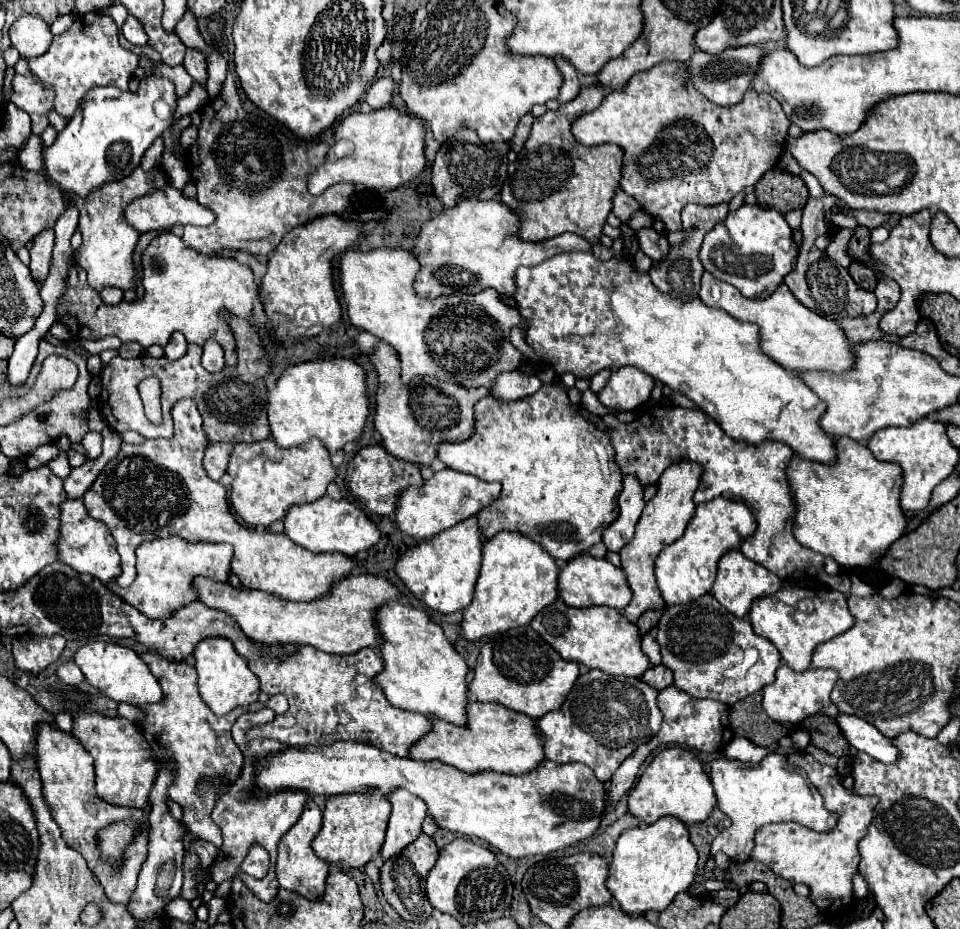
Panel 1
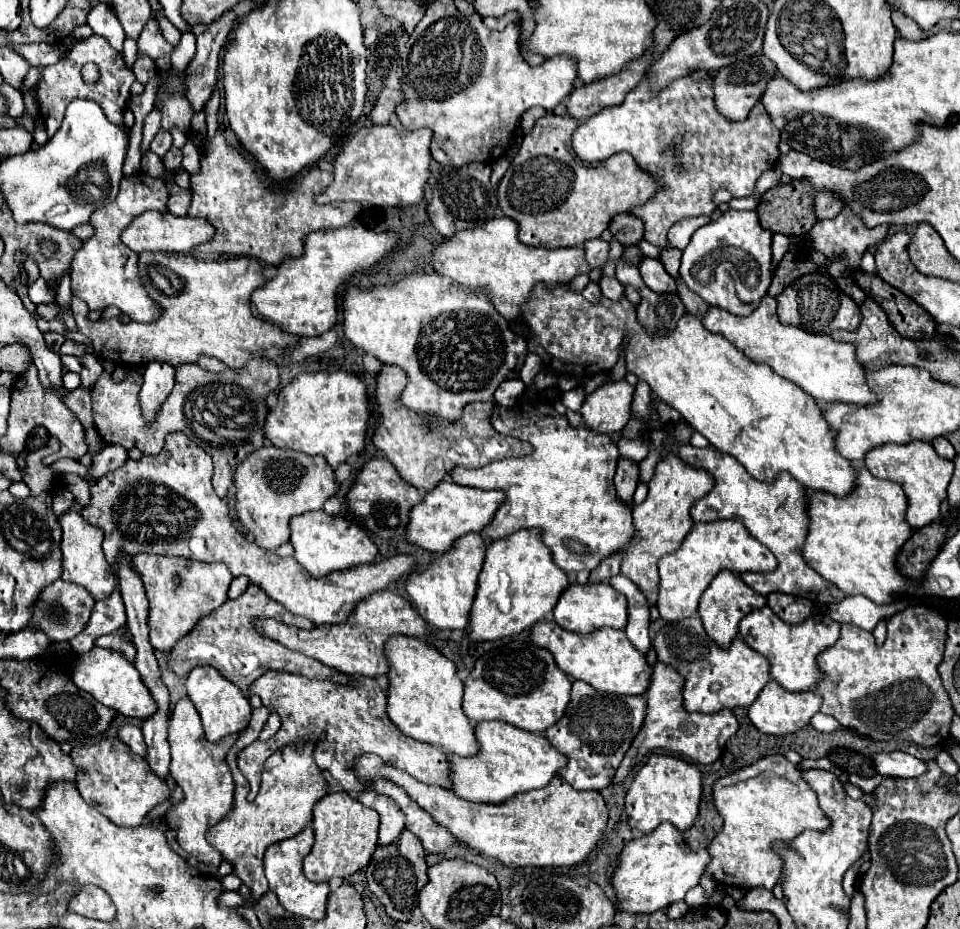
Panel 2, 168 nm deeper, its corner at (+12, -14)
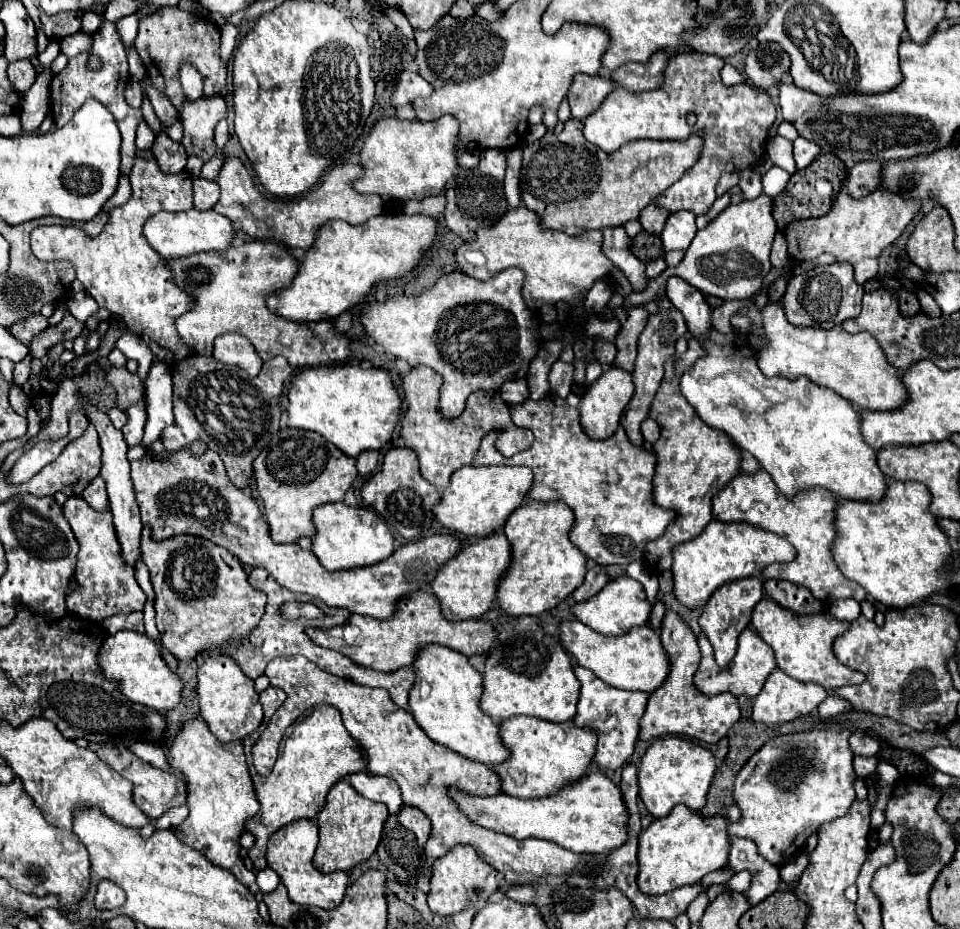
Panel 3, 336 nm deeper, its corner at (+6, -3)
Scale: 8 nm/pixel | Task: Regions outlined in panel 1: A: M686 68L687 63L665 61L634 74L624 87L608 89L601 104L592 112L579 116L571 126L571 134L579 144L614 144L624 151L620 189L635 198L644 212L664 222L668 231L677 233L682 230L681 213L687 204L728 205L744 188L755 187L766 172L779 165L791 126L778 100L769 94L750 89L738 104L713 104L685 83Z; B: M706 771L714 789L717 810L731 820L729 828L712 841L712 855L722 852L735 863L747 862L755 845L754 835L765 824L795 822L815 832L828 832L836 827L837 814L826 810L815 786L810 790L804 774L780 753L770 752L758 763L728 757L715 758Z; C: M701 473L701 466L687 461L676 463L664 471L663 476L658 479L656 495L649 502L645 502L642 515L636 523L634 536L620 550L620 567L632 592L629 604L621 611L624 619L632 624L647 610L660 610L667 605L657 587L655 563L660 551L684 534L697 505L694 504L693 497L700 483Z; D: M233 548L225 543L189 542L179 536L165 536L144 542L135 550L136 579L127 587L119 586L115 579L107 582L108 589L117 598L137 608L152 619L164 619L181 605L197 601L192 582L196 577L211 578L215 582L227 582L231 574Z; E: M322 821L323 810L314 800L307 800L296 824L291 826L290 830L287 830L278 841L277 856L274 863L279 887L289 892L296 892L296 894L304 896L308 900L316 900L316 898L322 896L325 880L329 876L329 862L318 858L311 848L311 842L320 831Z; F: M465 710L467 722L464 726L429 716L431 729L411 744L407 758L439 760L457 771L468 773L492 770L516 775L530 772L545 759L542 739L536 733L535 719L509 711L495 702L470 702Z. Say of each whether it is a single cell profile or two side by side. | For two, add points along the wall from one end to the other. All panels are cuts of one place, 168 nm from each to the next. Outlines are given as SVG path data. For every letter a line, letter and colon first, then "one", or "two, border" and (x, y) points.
A: one
B: one
C: one
D: one
E: one
F: one

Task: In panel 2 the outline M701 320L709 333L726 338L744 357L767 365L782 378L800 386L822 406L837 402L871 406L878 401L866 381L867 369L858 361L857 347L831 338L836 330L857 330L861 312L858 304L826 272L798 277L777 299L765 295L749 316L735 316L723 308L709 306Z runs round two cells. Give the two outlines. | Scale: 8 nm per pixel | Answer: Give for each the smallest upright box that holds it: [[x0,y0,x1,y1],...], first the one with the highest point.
[[777,273,861,335],[701,295,878,406]]

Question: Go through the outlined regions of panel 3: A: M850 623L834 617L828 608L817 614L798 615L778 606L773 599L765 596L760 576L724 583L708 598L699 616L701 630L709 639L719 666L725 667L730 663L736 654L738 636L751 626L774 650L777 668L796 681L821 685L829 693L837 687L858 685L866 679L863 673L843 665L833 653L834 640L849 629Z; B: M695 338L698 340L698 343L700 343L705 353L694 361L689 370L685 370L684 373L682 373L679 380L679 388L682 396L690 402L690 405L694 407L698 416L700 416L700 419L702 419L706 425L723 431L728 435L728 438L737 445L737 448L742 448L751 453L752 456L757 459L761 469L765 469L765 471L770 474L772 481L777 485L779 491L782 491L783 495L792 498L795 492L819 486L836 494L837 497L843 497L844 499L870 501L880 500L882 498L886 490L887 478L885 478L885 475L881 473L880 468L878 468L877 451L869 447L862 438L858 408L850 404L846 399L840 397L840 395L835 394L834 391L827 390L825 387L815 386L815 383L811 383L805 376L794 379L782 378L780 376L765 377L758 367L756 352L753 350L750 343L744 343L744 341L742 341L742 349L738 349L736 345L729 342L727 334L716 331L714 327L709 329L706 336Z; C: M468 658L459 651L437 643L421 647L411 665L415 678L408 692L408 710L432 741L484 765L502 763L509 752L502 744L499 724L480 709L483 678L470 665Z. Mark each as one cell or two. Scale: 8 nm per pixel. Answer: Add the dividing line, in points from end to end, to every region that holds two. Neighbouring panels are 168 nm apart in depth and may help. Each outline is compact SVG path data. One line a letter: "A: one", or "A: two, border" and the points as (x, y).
A: two, border (765, 597), (753, 607), (750, 625)
B: one
C: one

